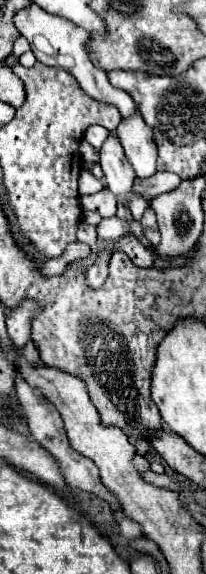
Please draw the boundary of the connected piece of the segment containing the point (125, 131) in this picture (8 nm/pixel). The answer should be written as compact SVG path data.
M136 114L132 122L120 122L116 128L120 134L120 144L126 152L128 162L132 164L138 178L150 178L156 174L156 144L152 130Z

